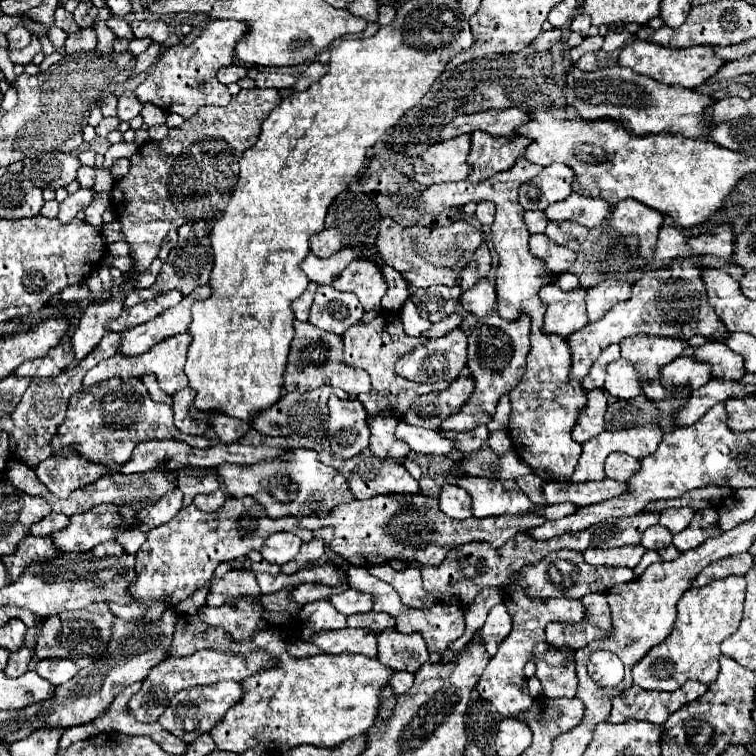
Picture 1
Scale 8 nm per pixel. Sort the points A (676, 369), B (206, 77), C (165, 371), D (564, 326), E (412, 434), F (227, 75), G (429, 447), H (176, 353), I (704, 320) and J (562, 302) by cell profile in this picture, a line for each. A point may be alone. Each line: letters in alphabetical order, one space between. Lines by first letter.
A
B
C H
D J
E G
F
I

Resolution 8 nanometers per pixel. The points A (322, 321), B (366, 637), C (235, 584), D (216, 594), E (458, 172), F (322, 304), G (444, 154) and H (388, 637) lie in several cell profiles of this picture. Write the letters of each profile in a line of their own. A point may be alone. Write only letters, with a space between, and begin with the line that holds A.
A F
B
C D
E G
H

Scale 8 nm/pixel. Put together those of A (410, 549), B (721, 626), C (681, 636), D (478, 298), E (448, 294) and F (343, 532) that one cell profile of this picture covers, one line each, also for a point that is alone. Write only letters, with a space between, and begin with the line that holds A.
A F
B C
D
E

